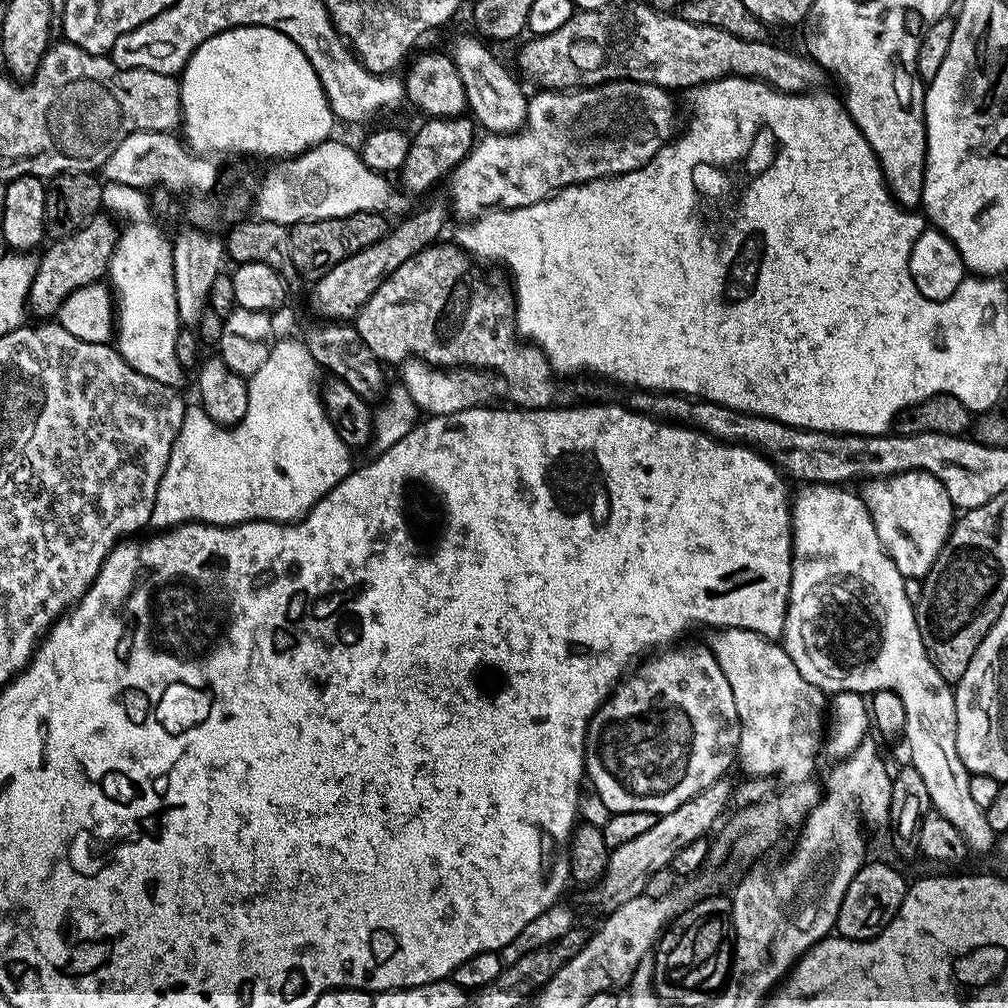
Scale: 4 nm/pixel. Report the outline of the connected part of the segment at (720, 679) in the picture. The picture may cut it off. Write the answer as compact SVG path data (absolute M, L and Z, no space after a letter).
M672 646L667 650L660 650L655 654L649 655L641 663L645 664L636 673L633 671L627 678L621 679L612 695L601 704L598 711L592 715L592 721L588 724L588 742L584 745L584 770L586 780L590 785L591 791L596 792L598 798L602 798L602 802L606 802L606 806L613 813L642 810L643 812L663 814L678 810L678 806L682 806L682 802L694 798L694 794L706 790L706 786L710 786L715 780L721 779L727 773L724 771L731 764L734 764L734 761L737 759L740 746L740 719L738 718L738 710L734 706L734 690L730 690L730 682L726 682L726 674L722 674L718 662L712 657L707 647L680 647Z

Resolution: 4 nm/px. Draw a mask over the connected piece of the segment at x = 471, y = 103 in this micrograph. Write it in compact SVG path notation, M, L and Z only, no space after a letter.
M472 36L462 37L458 47L450 52L452 61L458 66L462 84L466 86L468 112L485 133L519 132L528 121L529 93L524 93L525 85L517 79L514 72L512 77L511 70L486 48L488 46L479 37Z

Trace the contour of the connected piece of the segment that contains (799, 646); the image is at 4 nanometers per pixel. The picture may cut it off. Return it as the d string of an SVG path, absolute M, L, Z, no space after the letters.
M810 484L801 487L801 492L795 493L792 505L792 577L790 578L790 598L788 599L788 609L786 610L786 622L784 623L784 635L782 637L782 646L790 654L794 666L798 666L798 674L806 678L815 688L820 688L826 694L835 694L838 692L852 691L861 694L871 694L890 690L902 698L902 706L906 706L906 726L904 727L903 739L908 740L908 756L910 764L917 768L926 784L925 794L927 803L947 821L951 823L958 834L965 840L967 847L974 853L993 851L994 845L998 839L998 834L990 830L987 811L979 808L974 803L974 797L970 794L970 774L966 766L962 766L962 758L958 758L956 749L956 693L953 685L944 680L938 670L930 662L926 650L922 646L922 634L916 625L916 609L914 607L913 597L908 597L908 592L904 589L906 577L897 570L892 559L884 553L882 542L878 542L878 530L874 530L872 515L866 510L863 499L856 496L844 486L833 486L830 484Z

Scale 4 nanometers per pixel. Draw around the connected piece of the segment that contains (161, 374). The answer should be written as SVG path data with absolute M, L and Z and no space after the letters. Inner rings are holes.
M105 183L102 205L113 217L124 216L128 223L125 228L123 225L119 229L116 249L106 273L114 293L115 347L120 357L130 362L130 366L134 366L138 374L146 374L146 378L154 378L154 382L162 382L171 388L183 389L186 369L174 354L182 325L178 318L178 302L174 292L173 241L170 236L168 240L167 234L160 229L160 224L156 221L157 213L152 210L144 212L150 208L150 200L141 189Z

